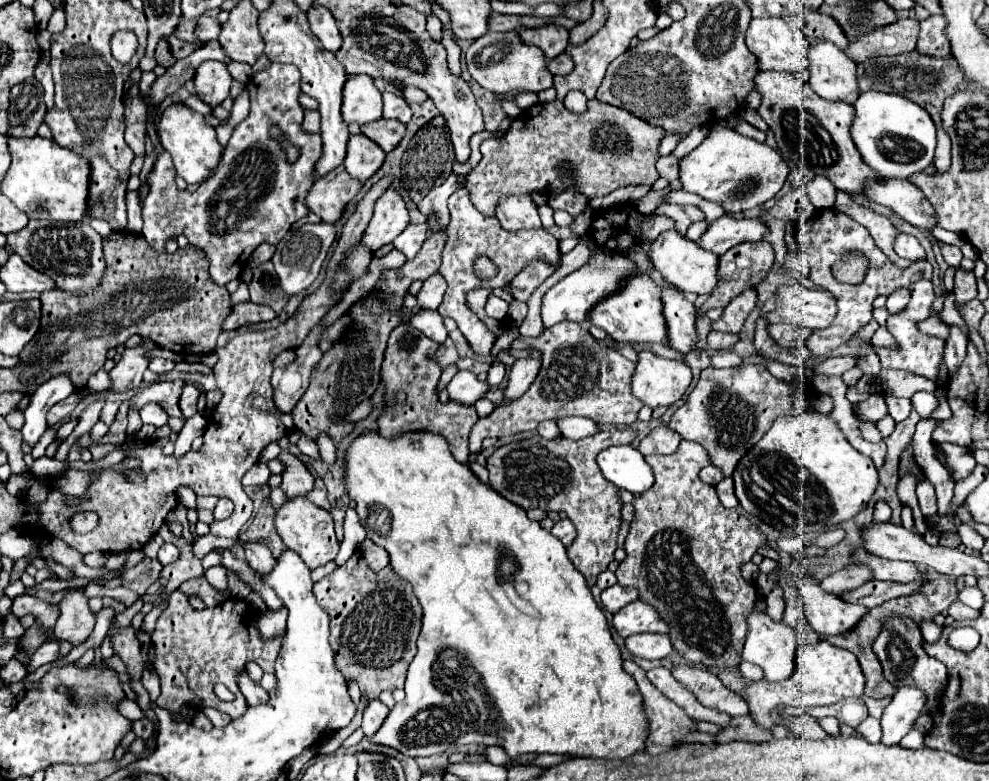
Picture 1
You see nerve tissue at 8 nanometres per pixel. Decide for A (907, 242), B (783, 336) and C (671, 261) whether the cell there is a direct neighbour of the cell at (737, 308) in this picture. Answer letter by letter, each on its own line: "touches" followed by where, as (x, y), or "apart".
A: apart
B: apart
C: apart

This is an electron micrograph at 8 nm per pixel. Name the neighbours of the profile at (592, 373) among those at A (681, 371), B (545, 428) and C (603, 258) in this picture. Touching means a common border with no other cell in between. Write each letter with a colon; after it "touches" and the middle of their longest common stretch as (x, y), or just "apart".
A: touches (631, 390)
B: touches (541, 420)
C: touches (566, 320)

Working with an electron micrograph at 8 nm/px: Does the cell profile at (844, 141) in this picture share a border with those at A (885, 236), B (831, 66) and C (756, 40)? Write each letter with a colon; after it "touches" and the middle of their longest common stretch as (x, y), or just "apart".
A: touches (843, 191)
B: touches (822, 97)
C: touches (783, 71)

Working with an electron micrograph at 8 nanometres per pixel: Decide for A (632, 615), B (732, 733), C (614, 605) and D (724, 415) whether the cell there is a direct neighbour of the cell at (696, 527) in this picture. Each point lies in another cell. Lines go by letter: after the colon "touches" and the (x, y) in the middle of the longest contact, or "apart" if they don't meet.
A: touches (657, 613)
B: apart
C: touches (630, 586)
D: touches (700, 446)

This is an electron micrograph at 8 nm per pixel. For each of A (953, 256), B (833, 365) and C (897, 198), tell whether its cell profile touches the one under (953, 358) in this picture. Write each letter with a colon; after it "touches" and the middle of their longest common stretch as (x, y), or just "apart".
A: apart
B: apart
C: apart

